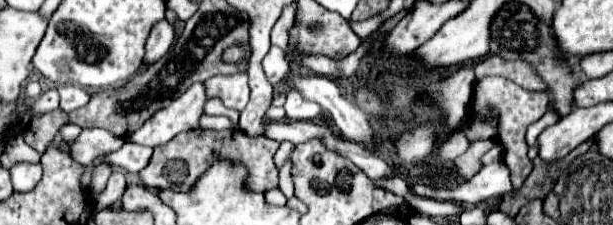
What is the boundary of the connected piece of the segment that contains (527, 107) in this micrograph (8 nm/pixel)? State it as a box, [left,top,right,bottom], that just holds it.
[472,76,548,188]

